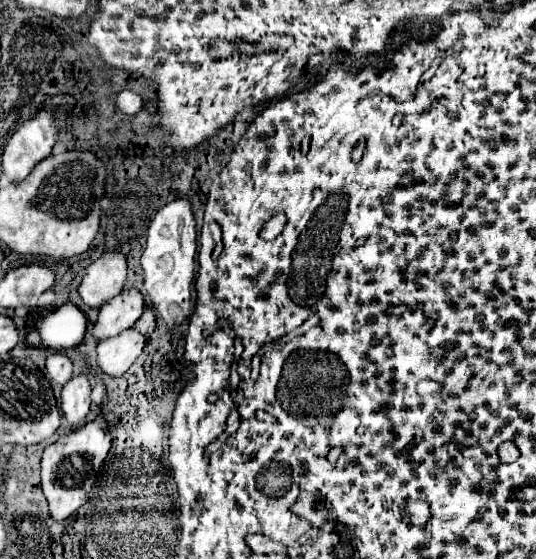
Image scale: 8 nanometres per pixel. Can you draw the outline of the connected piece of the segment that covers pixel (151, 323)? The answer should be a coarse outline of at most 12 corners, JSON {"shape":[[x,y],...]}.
{"shape":[[145,308],[143,316],[135,322],[135,330],[151,338],[155,328],[155,314]]}

